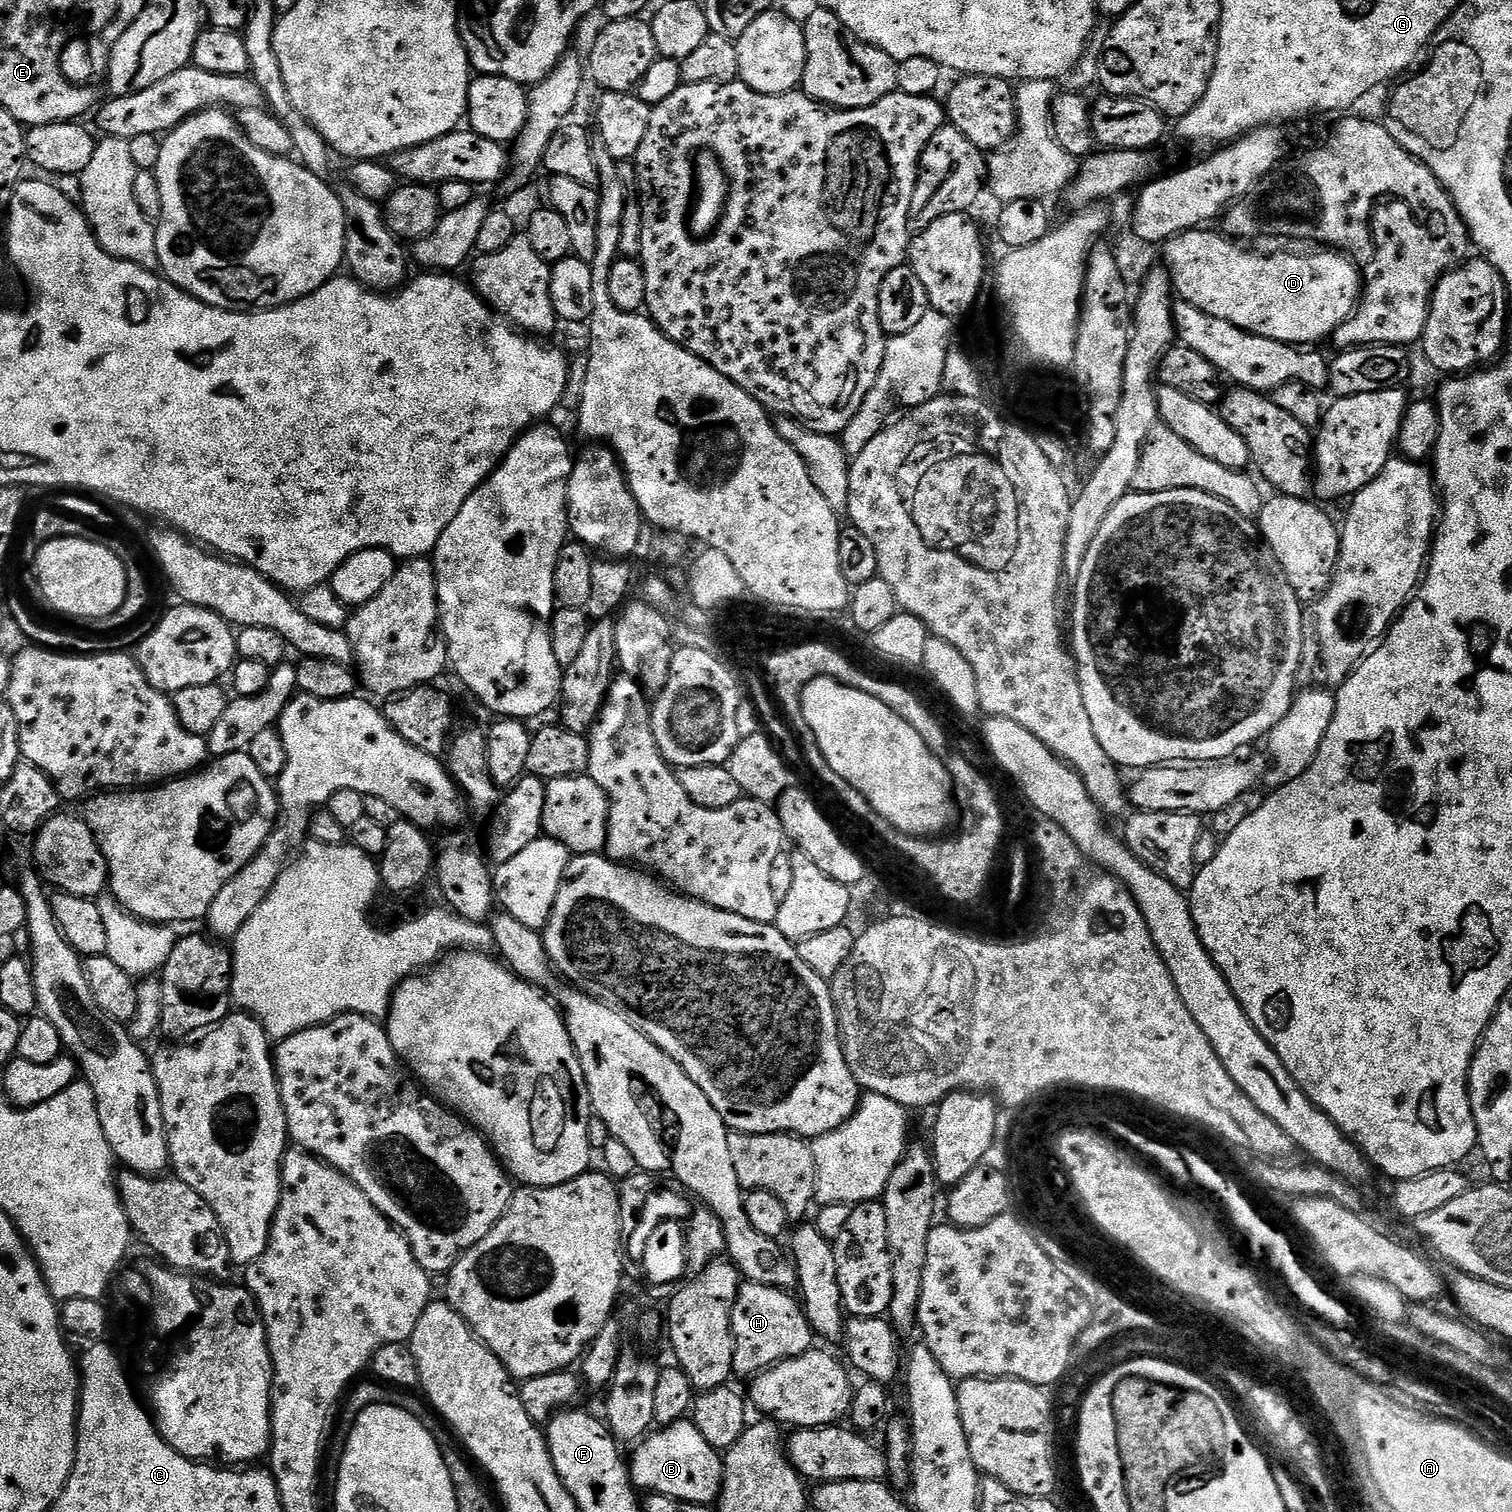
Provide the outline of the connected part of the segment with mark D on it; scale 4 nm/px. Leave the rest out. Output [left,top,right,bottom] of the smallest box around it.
[1162,230,1362,346]

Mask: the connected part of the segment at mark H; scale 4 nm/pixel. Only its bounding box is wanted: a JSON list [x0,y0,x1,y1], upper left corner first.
[732,1283,814,1378]

